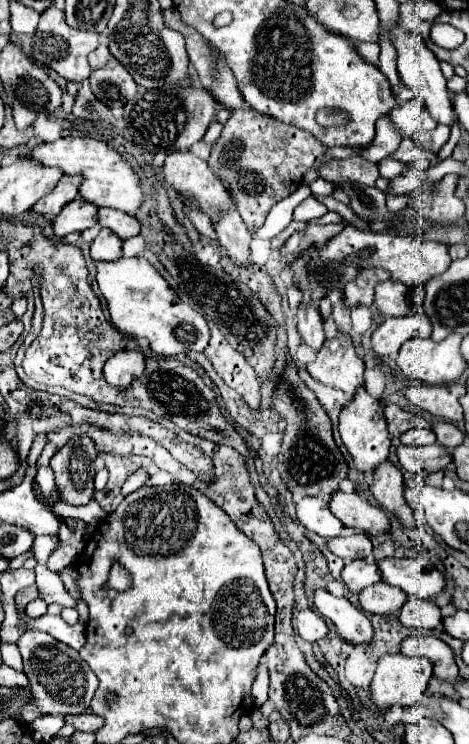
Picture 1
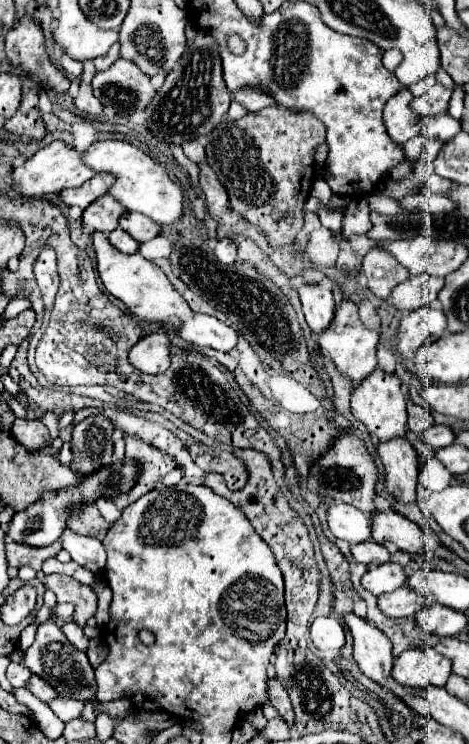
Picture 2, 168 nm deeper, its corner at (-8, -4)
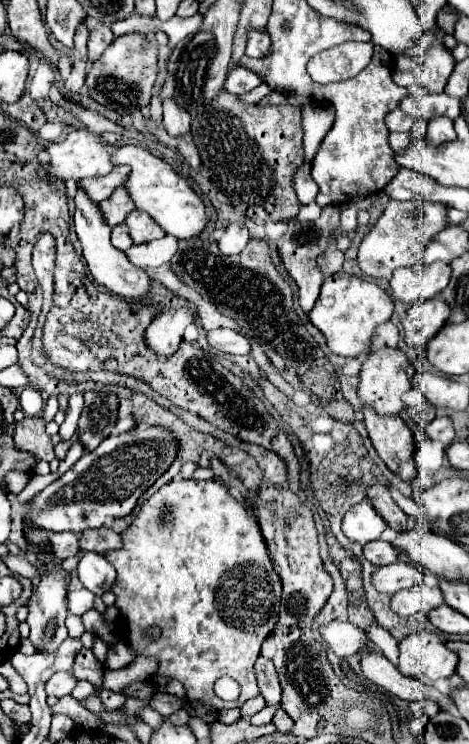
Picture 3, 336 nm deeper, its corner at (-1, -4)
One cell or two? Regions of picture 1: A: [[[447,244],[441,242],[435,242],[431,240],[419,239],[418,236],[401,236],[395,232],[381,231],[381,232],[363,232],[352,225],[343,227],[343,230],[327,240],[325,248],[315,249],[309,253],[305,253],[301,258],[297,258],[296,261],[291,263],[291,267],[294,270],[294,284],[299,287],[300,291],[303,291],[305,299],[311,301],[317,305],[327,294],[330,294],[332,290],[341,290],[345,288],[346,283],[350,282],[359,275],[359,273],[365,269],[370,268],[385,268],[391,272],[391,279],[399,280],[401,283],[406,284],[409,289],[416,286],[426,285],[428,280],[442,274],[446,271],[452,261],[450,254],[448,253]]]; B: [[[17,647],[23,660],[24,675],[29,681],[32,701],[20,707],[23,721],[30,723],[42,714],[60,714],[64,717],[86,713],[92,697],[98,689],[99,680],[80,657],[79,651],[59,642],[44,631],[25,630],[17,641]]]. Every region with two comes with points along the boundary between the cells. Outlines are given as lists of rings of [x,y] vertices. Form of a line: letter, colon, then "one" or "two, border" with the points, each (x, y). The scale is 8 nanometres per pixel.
A: one
B: one

